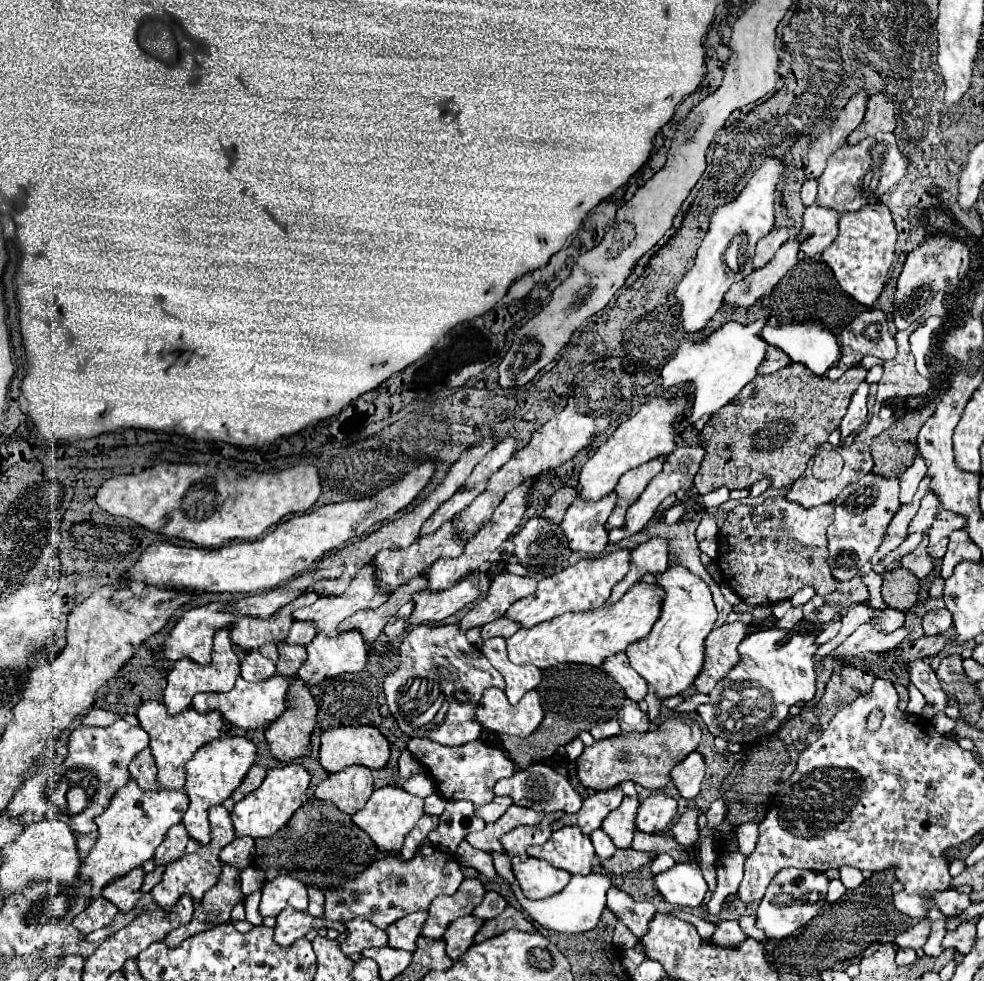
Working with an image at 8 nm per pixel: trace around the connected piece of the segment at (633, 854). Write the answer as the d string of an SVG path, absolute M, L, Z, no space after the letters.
M617 849L611 859L605 859L601 865L609 873L627 873L627 871L637 871L645 863L651 863L655 859L655 853L651 851L633 851L633 849Z

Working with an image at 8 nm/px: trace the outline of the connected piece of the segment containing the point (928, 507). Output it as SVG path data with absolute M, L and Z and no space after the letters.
M929 491L925 497L923 497L923 501L921 501L921 507L919 507L919 511L917 511L917 517L913 519L913 523L909 525L909 533L915 533L915 531L927 531L931 525L933 525L933 521L935 521L935 515L937 515L937 511L941 509L941 501L937 499L937 497L933 497L933 493Z

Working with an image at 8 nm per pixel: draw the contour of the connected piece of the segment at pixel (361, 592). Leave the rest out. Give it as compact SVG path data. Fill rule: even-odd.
M367 563L365 567L359 569L357 577L351 581L349 589L347 589L343 595L323 595L323 597L319 597L317 603L313 603L313 605L309 605L309 607L297 609L297 613L295 613L293 617L295 617L297 621L299 621L299 619L317 621L319 631L325 631L325 633L333 635L333 633L337 633L339 623L341 623L345 617L353 615L353 613L359 611L359 609L373 609L373 607L379 607L379 605L383 605L383 603L389 599L391 591L387 593L387 589L381 587L377 581L379 581L379 579L377 579L377 567L373 567L371 563Z

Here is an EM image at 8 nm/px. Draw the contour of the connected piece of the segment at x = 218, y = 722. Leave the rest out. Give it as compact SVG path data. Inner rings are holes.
M145 701L139 711L137 711L137 719L139 725L149 733L151 737L151 751L159 769L157 775L157 783L163 789L181 789L185 785L185 763L193 757L193 753L207 741L217 739L223 727L223 717L217 711L209 711L205 715L197 713L193 707L177 713L177 715L169 715L165 709L165 703L159 701Z

